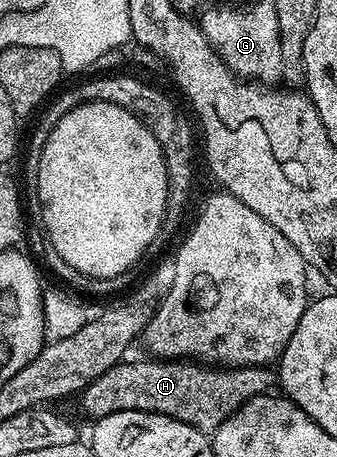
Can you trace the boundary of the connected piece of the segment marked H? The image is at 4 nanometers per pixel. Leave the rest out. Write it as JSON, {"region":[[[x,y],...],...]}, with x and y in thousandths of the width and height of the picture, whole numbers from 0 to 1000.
{"region":[[[368,786],[338,799],[312,821],[276,829],[246,849],[240,875],[246,895],[291,917],[312,908],[335,908],[347,899],[430,899],[525,917],[537,926],[561,926],[561,934],[585,934],[602,947],[635,950],[641,939],[668,926],[730,877],[754,869],[783,867],[810,842],[810,816],[801,805],[774,799],[712,799],[706,803],[641,803],[564,786],[433,786],[436,790],[386,790]]]}

